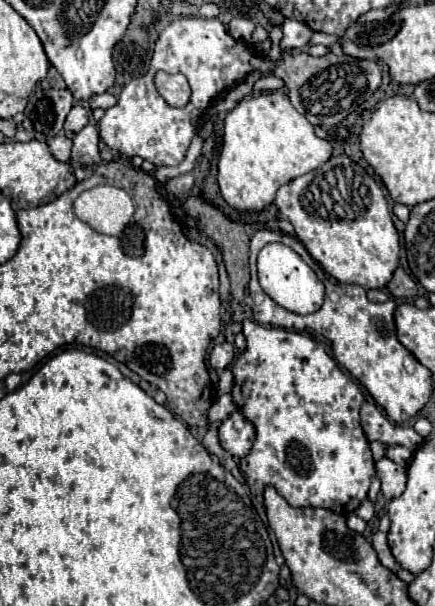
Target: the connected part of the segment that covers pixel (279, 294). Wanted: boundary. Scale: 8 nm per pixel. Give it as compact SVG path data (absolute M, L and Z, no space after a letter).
M268 244L258 254L258 278L262 290L290 312L310 314L316 312L324 302L324 284L318 280L314 270L288 246Z

